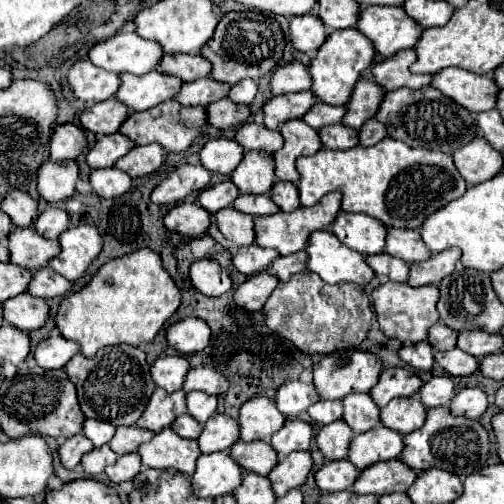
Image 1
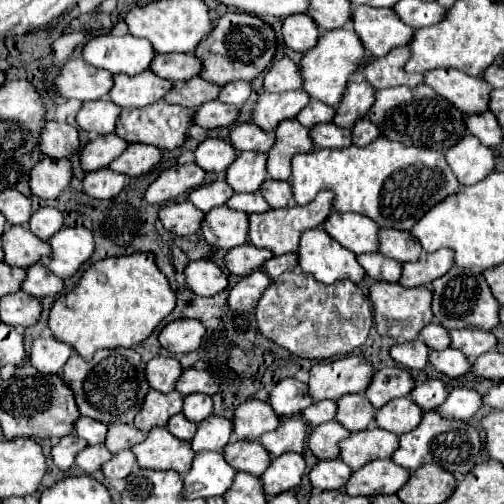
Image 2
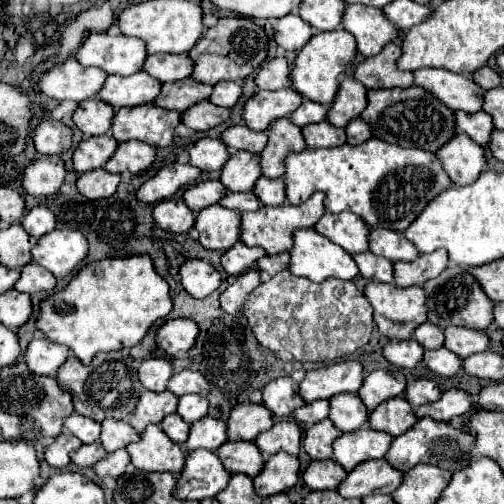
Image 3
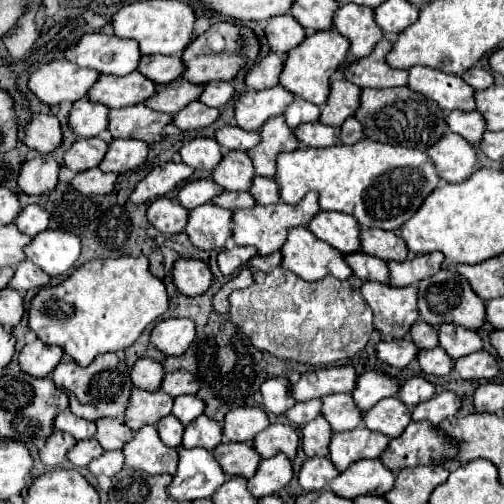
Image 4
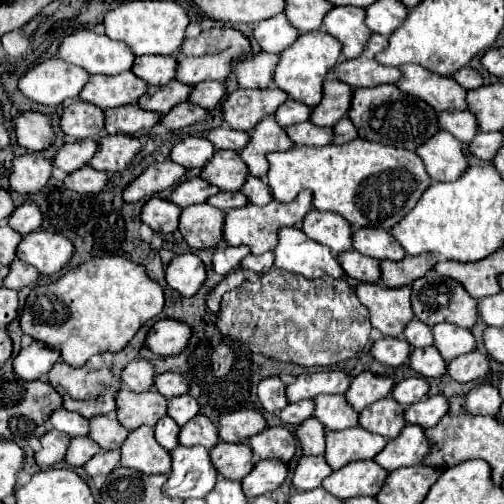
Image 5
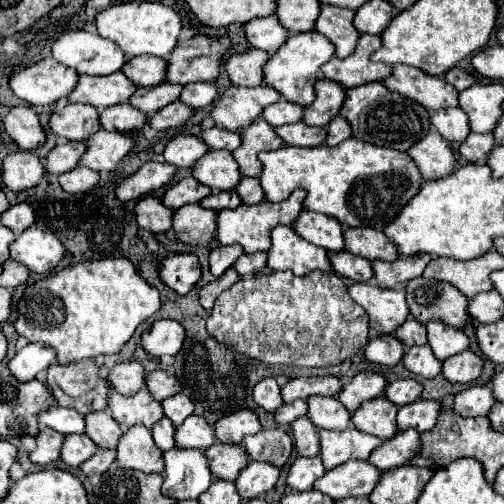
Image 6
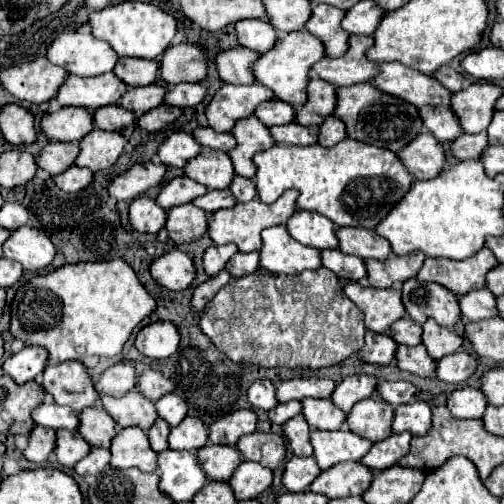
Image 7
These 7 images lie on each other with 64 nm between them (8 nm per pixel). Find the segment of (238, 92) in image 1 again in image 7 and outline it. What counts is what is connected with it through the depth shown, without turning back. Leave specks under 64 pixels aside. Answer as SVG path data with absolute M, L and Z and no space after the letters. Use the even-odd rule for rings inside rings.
M176 84L168 88L168 94L164 98L166 104L178 106L178 108L186 108L186 106L196 106L206 98L208 90L202 84Z

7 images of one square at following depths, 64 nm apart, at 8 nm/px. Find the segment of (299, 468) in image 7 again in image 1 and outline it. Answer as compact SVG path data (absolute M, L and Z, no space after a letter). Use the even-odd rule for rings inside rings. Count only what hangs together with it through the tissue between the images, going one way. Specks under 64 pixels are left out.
M336 460L324 464L316 472L316 484L324 492L340 492L340 490L350 490L358 476L360 470L350 460Z

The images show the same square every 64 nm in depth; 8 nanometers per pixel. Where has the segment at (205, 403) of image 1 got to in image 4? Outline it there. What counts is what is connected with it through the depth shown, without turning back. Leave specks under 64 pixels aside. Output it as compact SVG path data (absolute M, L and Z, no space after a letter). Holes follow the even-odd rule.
M190 394L190 396L178 396L174 400L172 414L186 426L192 420L196 420L200 414L204 414L204 406L206 404L198 396L194 396L194 394ZM184 416L188 416L188 418L184 418Z

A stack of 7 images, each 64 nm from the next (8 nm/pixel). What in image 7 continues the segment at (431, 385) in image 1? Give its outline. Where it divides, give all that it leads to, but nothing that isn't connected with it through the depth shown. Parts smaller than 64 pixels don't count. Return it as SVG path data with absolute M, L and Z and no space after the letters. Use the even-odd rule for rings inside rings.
M380 382L378 384L378 392L380 396L392 404L392 406L400 406L400 404L408 404L414 400L416 396L416 386L410 382Z

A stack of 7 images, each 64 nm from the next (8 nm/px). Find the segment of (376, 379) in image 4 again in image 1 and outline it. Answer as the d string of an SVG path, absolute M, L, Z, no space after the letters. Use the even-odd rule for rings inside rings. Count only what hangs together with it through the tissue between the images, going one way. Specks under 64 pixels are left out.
M402 366L402 368L386 368L372 388L370 396L378 408L384 408L396 396L414 396L422 388L424 380L418 376L416 370Z

